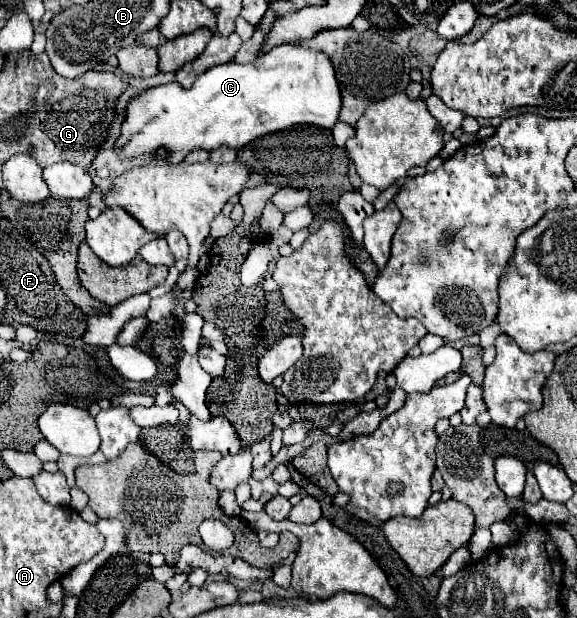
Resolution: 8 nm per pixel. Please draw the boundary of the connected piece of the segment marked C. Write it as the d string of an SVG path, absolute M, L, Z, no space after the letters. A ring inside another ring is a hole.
M282 44L248 64L226 62L226 64L208 68L202 76L198 76L192 88L178 88L178 84L172 82L172 84L156 86L142 92L128 104L128 116L126 116L126 122L122 124L122 134L116 140L116 148L120 150L122 156L134 158L134 156L154 156L154 152L164 146L170 150L170 154L164 156L164 160L170 160L174 164L174 162L182 162L186 154L196 148L214 150L226 144L238 150L264 134L278 132L298 124L334 128L334 124L338 122L340 106L342 106L340 86L336 80L332 60L324 52L318 52L312 48Z

